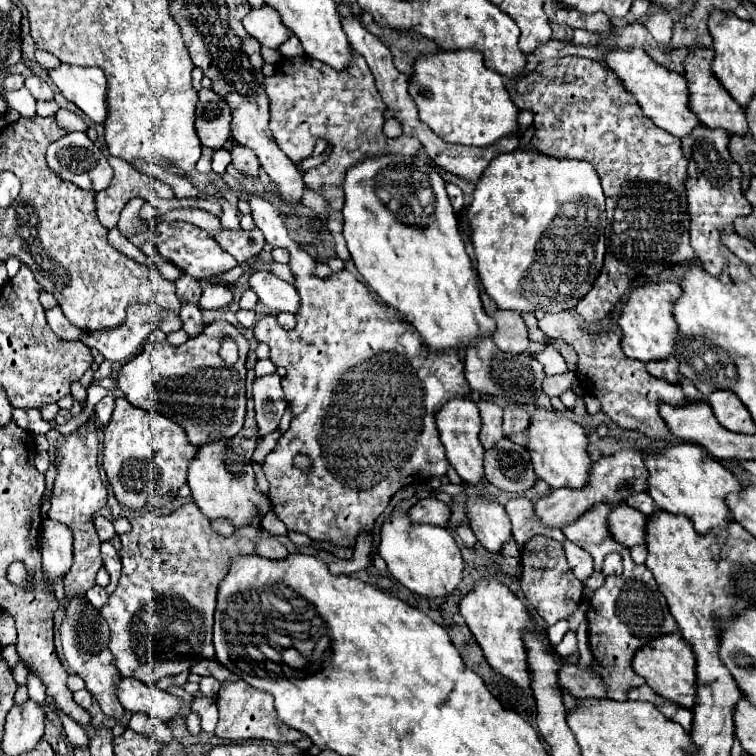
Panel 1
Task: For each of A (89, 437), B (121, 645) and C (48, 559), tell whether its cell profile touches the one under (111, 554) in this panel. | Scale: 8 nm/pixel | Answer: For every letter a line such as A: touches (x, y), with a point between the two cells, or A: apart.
A: touches (100, 554)
B: touches (120, 573)
C: apart

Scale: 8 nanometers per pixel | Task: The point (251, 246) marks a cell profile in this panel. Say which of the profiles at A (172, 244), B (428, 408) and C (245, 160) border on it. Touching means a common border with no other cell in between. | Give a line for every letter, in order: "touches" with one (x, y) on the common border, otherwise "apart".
A: touches (226, 250)
B: touches (262, 233)
C: apart

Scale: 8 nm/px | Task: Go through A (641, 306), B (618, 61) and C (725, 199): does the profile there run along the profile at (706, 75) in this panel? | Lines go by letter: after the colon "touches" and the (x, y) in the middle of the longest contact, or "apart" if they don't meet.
A: apart
B: touches (688, 100)
C: touches (715, 128)

